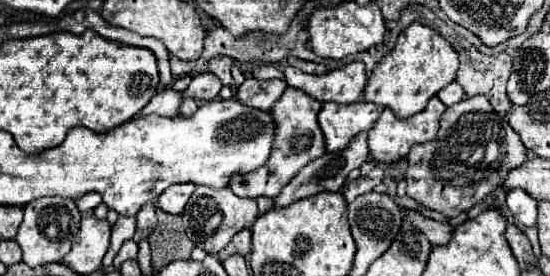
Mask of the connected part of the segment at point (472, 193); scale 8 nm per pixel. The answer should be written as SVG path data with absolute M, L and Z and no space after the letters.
M465 98L447 108L439 132L441 134L435 140L411 146L407 194L447 218L473 208L503 184L509 170L527 160L527 148L519 134L491 110L487 98Z

